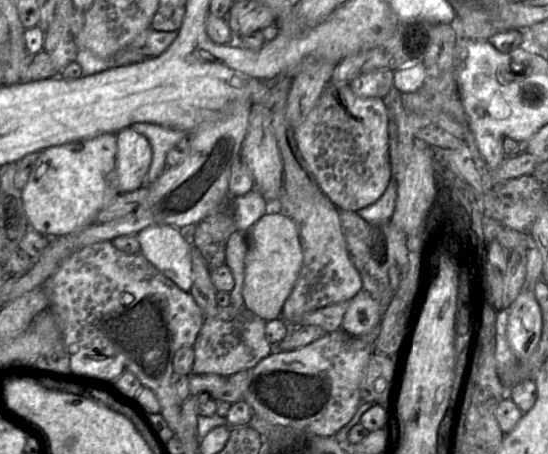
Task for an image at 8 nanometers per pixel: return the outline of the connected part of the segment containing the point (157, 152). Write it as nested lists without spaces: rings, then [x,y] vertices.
[[[148,122],[133,123],[130,128],[142,134],[149,142],[152,150],[151,166],[144,179],[144,186],[149,186],[167,168],[166,156],[169,150],[183,137],[188,136],[188,134],[181,130]]]

